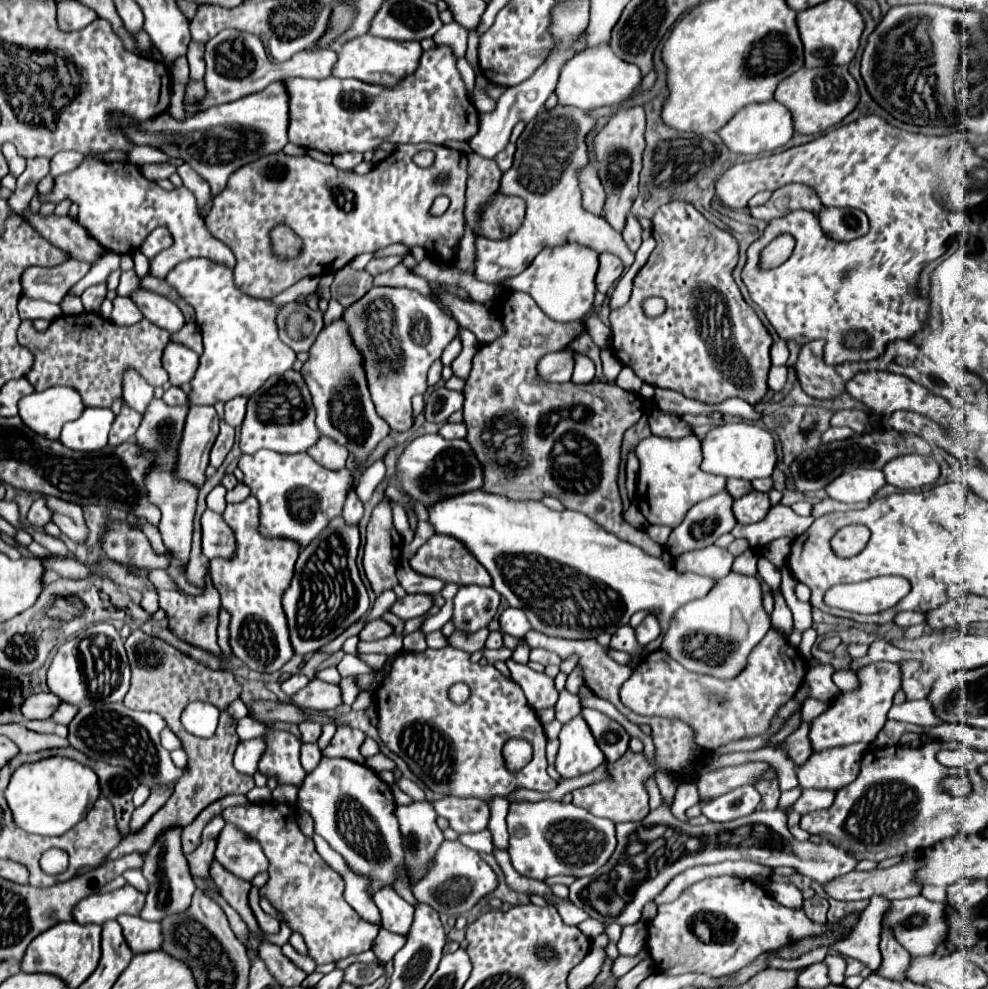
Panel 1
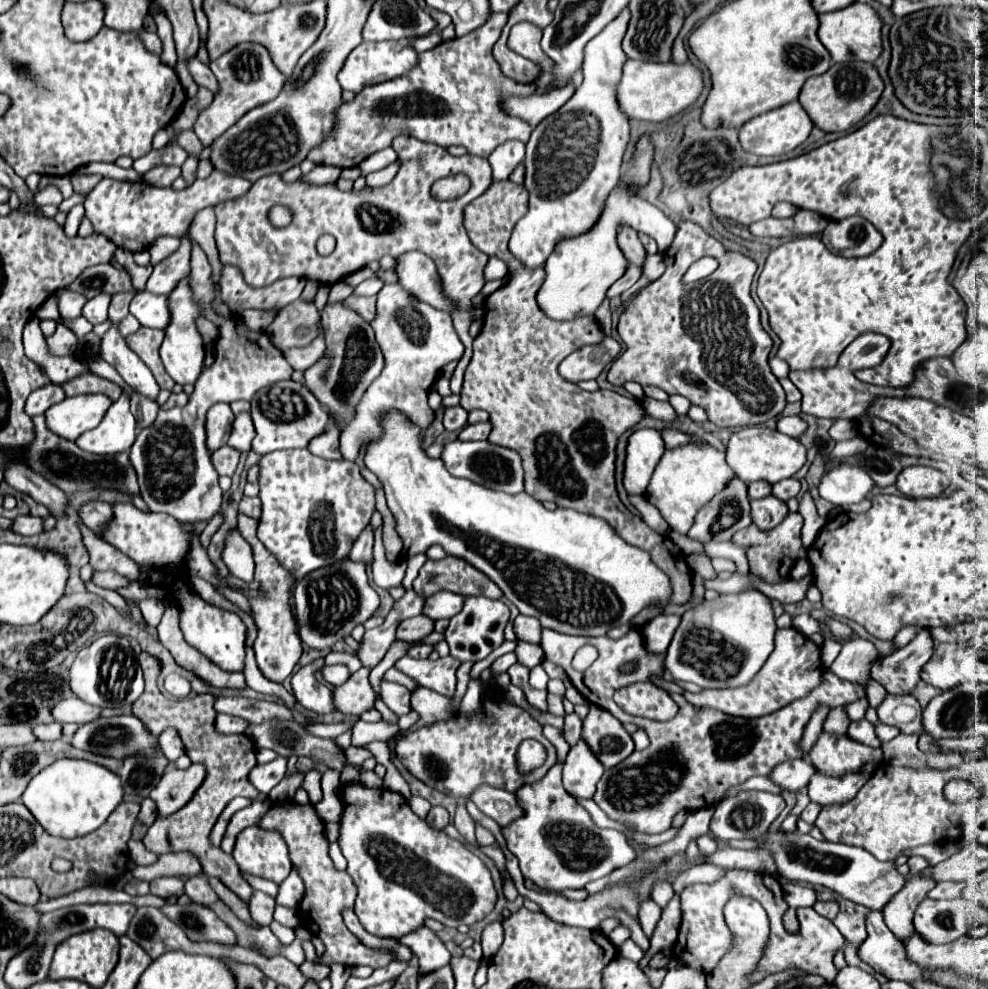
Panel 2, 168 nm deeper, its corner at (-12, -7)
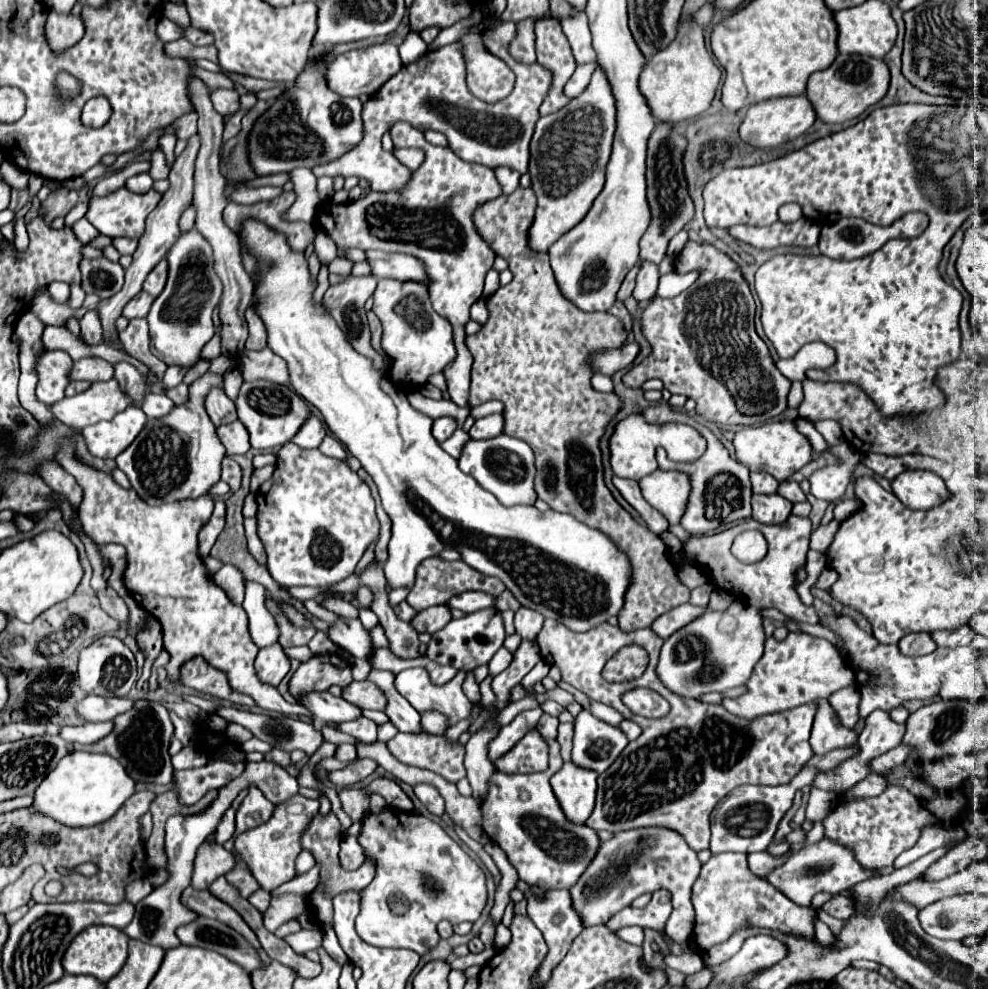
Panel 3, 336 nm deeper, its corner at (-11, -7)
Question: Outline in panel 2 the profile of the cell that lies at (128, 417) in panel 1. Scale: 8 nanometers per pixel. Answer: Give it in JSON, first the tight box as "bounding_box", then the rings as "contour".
{"bounding_box":[130,392,160,430],"contour":[[[132,392],[132,396],[130,396],[130,412],[134,414],[134,418],[138,422],[138,430],[150,426],[156,420],[158,410],[160,410],[160,406],[154,400],[144,398],[138,392]]]}

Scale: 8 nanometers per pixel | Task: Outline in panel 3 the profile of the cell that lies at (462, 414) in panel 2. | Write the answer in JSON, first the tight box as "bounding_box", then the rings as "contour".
{"bounding_box":[433,416,457,442],"contour":[[[443,416],[443,418],[439,418],[439,420],[433,422],[433,436],[435,436],[439,442],[443,442],[443,440],[447,440],[447,438],[455,432],[455,428],[457,428],[455,418]]]}

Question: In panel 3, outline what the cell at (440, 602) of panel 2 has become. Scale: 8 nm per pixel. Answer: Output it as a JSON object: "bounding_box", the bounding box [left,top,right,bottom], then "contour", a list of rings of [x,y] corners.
{"bounding_box":[447,592,495,614],"contour":[[[463,592],[459,596],[453,596],[447,602],[447,606],[449,608],[457,608],[457,610],[469,614],[469,612],[477,612],[481,608],[493,606],[493,602],[495,602],[495,598],[489,596],[489,594],[485,594],[485,592]]]}

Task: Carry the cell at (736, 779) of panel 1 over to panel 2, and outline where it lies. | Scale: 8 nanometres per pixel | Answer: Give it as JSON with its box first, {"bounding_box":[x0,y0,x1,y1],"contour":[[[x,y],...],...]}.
{"bounding_box":[770,758,816,792],"contour":[[[800,758],[800,760],[788,760],[784,764],[778,764],[778,768],[772,770],[770,778],[776,784],[780,784],[782,788],[796,792],[808,784],[808,780],[814,772],[816,772],[816,768],[808,760]]]}

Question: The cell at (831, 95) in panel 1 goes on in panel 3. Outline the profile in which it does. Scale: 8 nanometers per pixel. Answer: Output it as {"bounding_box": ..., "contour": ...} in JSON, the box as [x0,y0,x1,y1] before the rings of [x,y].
{"bounding_box":[805,54,889,124],"contour":[[[839,54],[829,68],[809,76],[805,96],[809,96],[815,114],[823,122],[841,124],[861,116],[869,106],[877,104],[885,96],[887,86],[889,86],[889,68],[883,60],[859,56],[859,54],[851,54],[851,56]]]}

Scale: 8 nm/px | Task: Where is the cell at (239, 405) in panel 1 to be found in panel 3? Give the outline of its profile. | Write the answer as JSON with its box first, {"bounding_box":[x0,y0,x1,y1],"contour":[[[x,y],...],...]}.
{"bounding_box":[217,420,251,456],"contour":[[[235,420],[231,424],[219,426],[217,434],[219,434],[221,444],[225,446],[227,456],[245,454],[251,448],[251,444],[249,444],[249,432],[247,432],[247,428],[239,420]]]}

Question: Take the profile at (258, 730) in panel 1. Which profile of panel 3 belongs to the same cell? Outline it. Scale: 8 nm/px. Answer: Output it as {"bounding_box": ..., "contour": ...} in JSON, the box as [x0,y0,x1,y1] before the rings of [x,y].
{"bounding_box":[337,716,377,742],"contour":[[[359,716],[359,720],[337,724],[337,730],[351,734],[363,742],[375,742],[377,740],[377,724],[373,720],[363,718],[363,716]]]}

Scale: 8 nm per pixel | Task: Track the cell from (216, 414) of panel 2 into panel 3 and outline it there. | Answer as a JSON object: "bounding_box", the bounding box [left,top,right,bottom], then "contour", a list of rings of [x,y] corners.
{"bounding_box":[205,388,237,426],"contour":[[[213,388],[213,392],[207,394],[205,410],[207,410],[207,414],[215,426],[223,426],[223,424],[237,420],[235,404],[225,396],[223,390],[217,390],[217,388]]]}

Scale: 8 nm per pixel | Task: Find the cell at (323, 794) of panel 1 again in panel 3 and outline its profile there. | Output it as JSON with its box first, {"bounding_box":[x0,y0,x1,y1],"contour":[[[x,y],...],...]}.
{"bounding_box":[355,806,487,954],"contour":[[[387,806],[379,814],[367,812],[357,842],[361,844],[365,858],[375,862],[375,878],[359,892],[361,912],[355,920],[357,934],[367,944],[381,948],[409,948],[419,954],[425,954],[439,942],[437,924],[441,920],[459,924],[475,922],[481,916],[487,902],[485,874],[477,866],[477,862],[467,852],[463,852],[461,846],[451,840],[437,822],[425,816],[417,816],[413,812],[403,812]]]}

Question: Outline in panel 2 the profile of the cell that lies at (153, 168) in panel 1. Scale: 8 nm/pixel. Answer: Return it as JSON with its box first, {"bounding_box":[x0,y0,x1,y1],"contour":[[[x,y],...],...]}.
{"bounding_box":[196,148,214,178],"contour":[[[206,148],[204,150],[204,154],[202,154],[202,160],[200,160],[200,164],[198,164],[198,170],[196,170],[196,178],[208,178],[210,176],[210,172],[214,170],[214,166],[210,164],[210,150]]]}

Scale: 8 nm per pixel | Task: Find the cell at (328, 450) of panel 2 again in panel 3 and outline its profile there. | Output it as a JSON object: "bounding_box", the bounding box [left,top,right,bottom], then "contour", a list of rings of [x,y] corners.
{"bounding_box":[293,416,327,450],"contour":[[[309,416],[309,420],[307,420],[307,424],[301,428],[301,432],[297,432],[297,436],[293,438],[293,442],[299,446],[299,448],[305,448],[305,450],[311,450],[311,448],[317,448],[321,442],[323,442],[323,438],[327,436],[327,432],[325,432],[325,426],[323,426],[323,422],[321,422],[321,418],[317,418],[317,416]]]}

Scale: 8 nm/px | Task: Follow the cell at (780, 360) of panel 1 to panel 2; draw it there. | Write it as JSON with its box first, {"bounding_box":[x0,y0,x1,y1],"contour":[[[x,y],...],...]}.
{"bounding_box":[770,356,790,378],"contour":[[[774,356],[772,360],[770,360],[770,366],[772,366],[772,372],[778,376],[778,378],[788,378],[788,372],[790,372],[790,366],[782,360],[782,358],[778,358],[778,356]]]}

